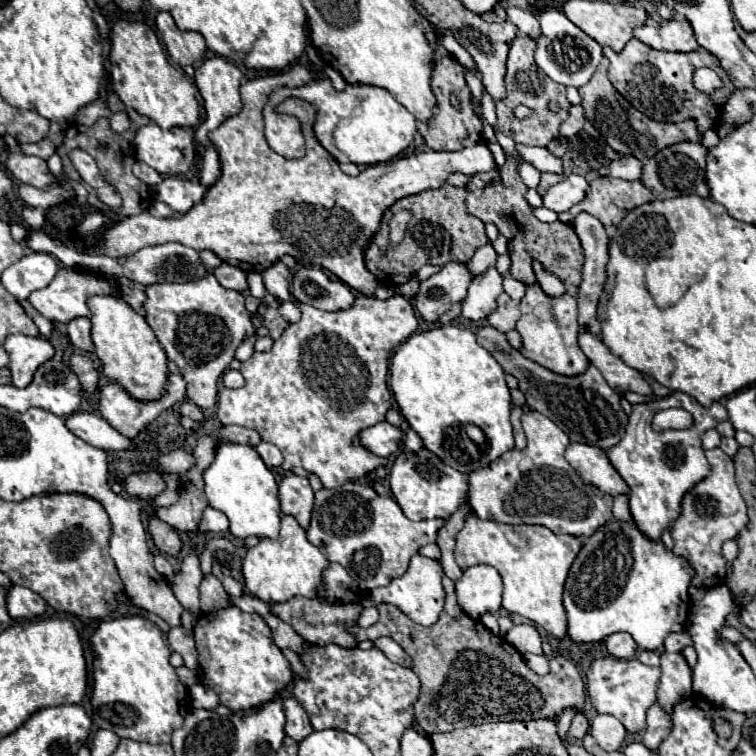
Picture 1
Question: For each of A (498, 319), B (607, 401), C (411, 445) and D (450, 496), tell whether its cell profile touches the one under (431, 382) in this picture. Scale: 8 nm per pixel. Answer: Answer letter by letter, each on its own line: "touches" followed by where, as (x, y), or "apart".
A: apart
B: touches (488, 352)
C: touches (419, 437)
D: touches (445, 463)

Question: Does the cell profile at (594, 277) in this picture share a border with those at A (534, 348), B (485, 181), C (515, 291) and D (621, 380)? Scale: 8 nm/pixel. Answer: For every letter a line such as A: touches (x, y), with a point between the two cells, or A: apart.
A: touches (577, 312)
B: touches (582, 254)
C: apart
D: touches (590, 333)

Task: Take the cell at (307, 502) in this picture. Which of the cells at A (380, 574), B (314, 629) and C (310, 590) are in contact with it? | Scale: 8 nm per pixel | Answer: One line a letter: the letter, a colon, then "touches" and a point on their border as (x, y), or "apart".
A: touches (311, 512)
B: apart
C: touches (295, 519)

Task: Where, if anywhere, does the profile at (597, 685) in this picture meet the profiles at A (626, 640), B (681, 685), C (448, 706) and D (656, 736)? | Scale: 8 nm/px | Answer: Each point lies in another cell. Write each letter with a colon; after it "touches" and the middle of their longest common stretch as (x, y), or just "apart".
A: touches (620, 657)
B: touches (658, 683)
C: touches (585, 686)
D: touches (645, 714)

